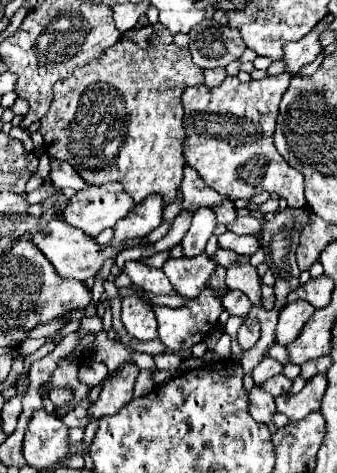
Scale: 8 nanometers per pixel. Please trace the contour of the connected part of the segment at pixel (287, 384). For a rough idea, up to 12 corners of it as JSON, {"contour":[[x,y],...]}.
{"contour":[[285,374],[263,382],[265,392],[281,396],[291,390],[293,382]]}

